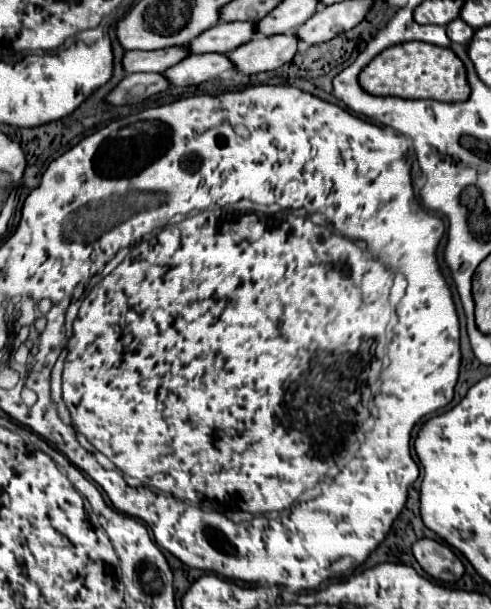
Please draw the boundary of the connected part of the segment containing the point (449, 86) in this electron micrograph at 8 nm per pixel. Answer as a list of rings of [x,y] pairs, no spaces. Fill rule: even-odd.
[[[409,41],[379,53],[359,75],[359,85],[371,95],[393,95],[403,99],[437,99],[437,101],[467,101],[469,83],[461,59],[447,47]]]

